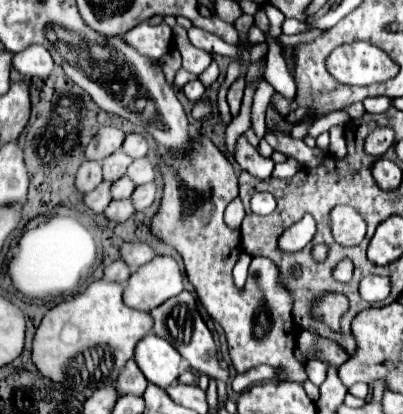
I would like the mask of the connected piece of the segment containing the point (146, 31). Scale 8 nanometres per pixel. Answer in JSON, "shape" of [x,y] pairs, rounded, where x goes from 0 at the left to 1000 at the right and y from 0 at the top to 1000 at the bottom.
{"shape":[[[357,53],[357,58],[342,58],[337,68],[328,68],[323,77],[313,77],[308,101],[328,106],[328,116],[337,116],[337,126],[347,126],[352,135],[397,145],[407,130],[422,126],[427,68],[412,53],[402,53],[392,63]]]}

